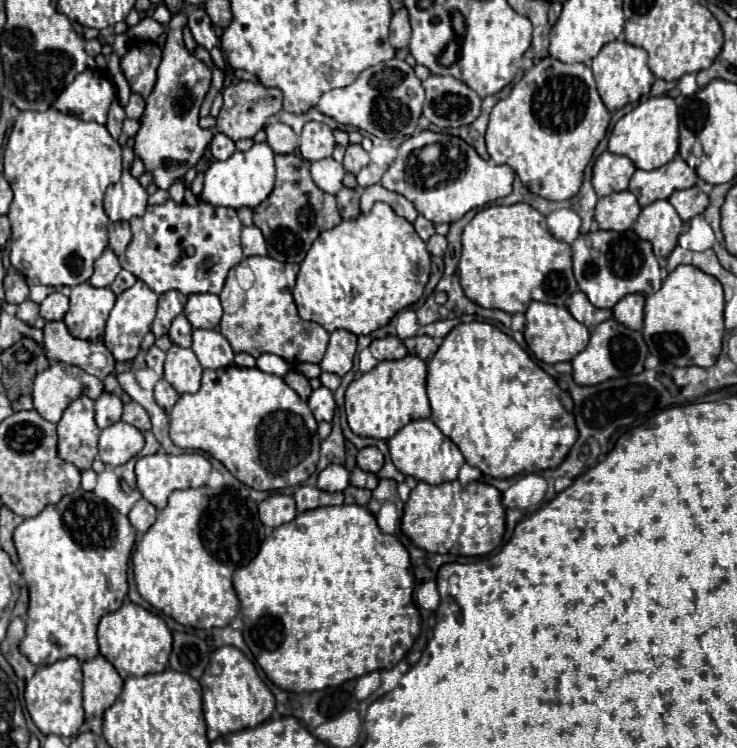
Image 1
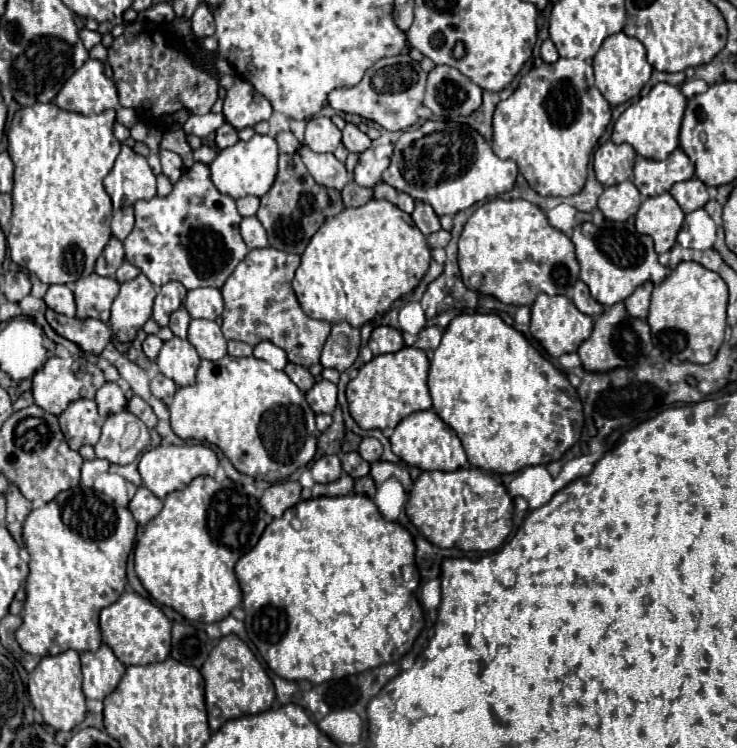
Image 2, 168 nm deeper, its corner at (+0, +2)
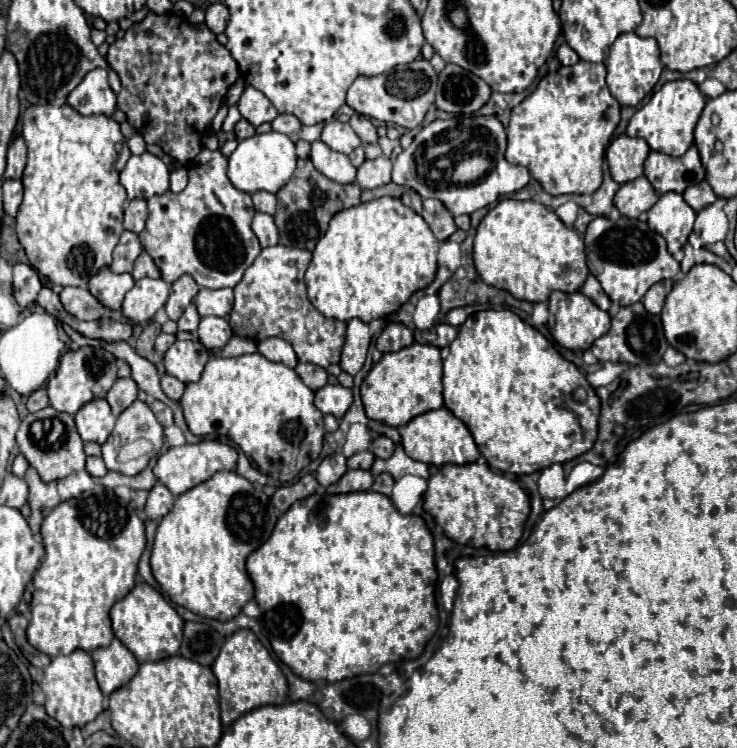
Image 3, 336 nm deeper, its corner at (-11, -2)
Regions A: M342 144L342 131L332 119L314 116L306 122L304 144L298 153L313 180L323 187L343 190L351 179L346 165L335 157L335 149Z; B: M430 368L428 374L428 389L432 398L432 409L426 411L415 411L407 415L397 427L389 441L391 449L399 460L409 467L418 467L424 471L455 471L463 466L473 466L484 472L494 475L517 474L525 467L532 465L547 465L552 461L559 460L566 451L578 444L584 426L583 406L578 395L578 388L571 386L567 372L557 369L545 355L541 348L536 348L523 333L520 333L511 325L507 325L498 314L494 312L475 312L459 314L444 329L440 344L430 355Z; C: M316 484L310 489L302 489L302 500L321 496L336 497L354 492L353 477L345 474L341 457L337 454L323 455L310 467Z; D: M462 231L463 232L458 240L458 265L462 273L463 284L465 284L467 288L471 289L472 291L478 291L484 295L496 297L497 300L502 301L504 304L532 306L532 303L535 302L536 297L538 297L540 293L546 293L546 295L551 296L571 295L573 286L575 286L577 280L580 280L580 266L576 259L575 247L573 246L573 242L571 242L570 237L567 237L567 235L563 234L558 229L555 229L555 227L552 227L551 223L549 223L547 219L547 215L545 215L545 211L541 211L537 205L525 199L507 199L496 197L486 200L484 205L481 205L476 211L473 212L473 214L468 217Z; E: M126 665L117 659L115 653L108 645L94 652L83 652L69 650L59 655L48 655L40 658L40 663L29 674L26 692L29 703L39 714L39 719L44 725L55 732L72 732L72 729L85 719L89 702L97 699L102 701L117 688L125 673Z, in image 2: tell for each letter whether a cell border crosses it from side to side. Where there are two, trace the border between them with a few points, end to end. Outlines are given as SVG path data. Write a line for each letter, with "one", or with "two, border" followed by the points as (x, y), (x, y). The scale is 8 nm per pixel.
A: two, border (303, 144), (306, 144), (316, 152), (333, 152)
B: two, border (432, 408), (456, 434), (464, 449), (468, 464)
C: two, border (343, 471), (330, 482), (316, 484)
D: one
E: two, border (80, 654), (81, 690), (89, 701)

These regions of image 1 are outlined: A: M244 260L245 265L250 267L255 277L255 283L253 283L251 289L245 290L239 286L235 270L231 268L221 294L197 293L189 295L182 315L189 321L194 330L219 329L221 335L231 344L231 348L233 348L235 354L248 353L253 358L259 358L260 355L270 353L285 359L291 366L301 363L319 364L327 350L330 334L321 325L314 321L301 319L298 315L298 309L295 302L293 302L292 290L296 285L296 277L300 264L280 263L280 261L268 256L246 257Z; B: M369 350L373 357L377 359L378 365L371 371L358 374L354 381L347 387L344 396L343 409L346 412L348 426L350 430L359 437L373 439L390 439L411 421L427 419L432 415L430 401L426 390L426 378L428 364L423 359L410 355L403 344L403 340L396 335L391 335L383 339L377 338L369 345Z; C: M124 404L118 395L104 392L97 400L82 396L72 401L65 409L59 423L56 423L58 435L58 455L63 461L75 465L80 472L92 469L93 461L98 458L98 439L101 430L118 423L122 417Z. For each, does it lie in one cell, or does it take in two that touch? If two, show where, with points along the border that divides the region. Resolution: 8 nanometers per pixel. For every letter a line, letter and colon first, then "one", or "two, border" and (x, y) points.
A: two, border (218, 295), (223, 311), (219, 328)
B: two, border (408, 354), (401, 358), (378, 362)
C: two, border (95, 400), (93, 416), (96, 426), (100, 430)

